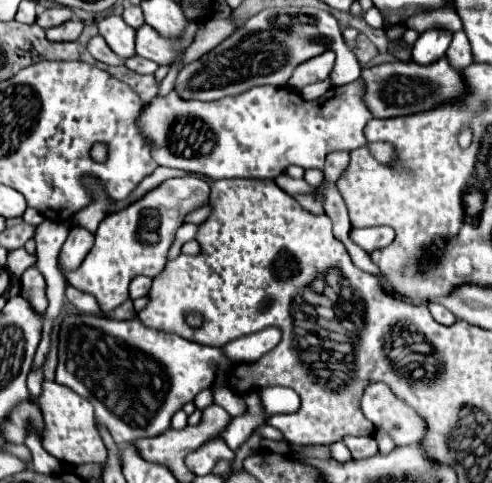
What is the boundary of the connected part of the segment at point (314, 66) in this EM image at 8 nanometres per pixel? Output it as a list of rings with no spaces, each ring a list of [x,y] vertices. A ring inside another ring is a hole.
[[[329,50],[329,52],[325,52],[325,54],[317,56],[317,58],[311,58],[311,60],[299,64],[295,68],[291,80],[289,80],[289,86],[301,90],[307,84],[313,84],[313,82],[329,78],[331,70],[333,70],[333,52]]]

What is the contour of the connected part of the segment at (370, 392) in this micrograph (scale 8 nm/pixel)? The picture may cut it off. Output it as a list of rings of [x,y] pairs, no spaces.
[[[371,382],[363,390],[363,414],[379,430],[387,430],[395,444],[419,442],[427,432],[427,422],[403,400],[395,398],[383,382]]]

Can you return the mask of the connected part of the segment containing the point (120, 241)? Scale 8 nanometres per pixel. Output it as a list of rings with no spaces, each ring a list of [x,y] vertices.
[[[197,176],[169,178],[131,206],[105,216],[95,232],[95,244],[85,256],[83,264],[67,274],[67,282],[91,296],[95,296],[101,310],[111,312],[129,298],[129,282],[137,274],[157,276],[167,264],[167,250],[175,228],[183,224],[187,212],[201,208],[209,196],[209,182]]]

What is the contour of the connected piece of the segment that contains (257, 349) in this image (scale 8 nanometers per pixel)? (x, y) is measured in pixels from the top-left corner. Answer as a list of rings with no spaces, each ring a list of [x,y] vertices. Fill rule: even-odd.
[[[265,328],[263,332],[233,340],[231,344],[223,346],[223,352],[227,356],[231,356],[231,360],[239,360],[239,362],[257,362],[261,356],[265,356],[267,352],[271,352],[271,348],[275,348],[279,342],[279,330],[277,328]]]

